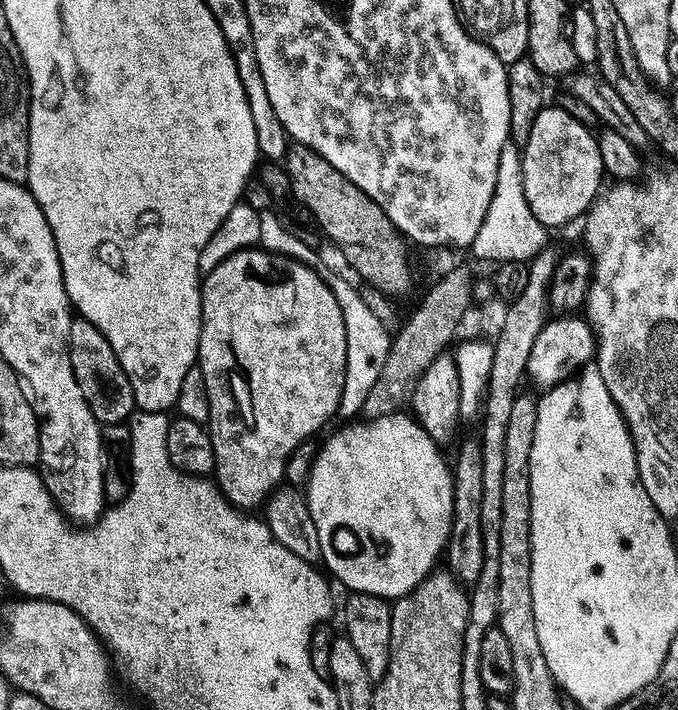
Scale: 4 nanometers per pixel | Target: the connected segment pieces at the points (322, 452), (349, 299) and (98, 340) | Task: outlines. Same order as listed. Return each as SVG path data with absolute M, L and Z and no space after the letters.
M403 411L392 412L388 416L380 416L376 420L361 419L361 424L348 422L345 428L340 428L328 441L319 445L316 460L312 463L310 478L306 485L306 499L310 518L314 518L314 526L318 530L320 543L320 560L329 573L333 572L342 583L348 587L349 593L365 592L392 602L407 592L412 592L437 567L436 559L445 555L448 547L448 535L452 531L452 511L454 510L454 490L452 489L452 468L444 461L441 445L436 444L426 434L419 420L411 415L404 416Z
M332 280L332 293L336 296L338 306L342 310L342 318L346 328L346 382L342 386L339 415L352 418L355 412L359 413L364 406L364 399L368 387L373 382L374 373L379 365L384 363L384 355L388 352L390 332L384 329L384 324L372 313L372 308L360 297L360 292L352 284L344 280Z
M73 319L68 349L72 373L82 390L82 398L86 398L86 406L90 406L90 414L94 414L101 426L125 423L136 408L134 390L130 386L130 377L126 370L122 370L122 362L118 362L114 350L110 350L110 342L106 342L102 330L85 320Z

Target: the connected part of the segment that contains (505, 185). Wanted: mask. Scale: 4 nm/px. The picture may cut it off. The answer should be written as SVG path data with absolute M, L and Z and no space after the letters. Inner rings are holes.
M509 142L502 146L502 154L498 154L498 180L494 182L494 198L490 198L490 210L486 210L486 218L482 218L482 226L478 226L478 238L474 238L470 246L470 252L480 260L527 262L549 243L549 229L534 216L523 193L521 151Z

